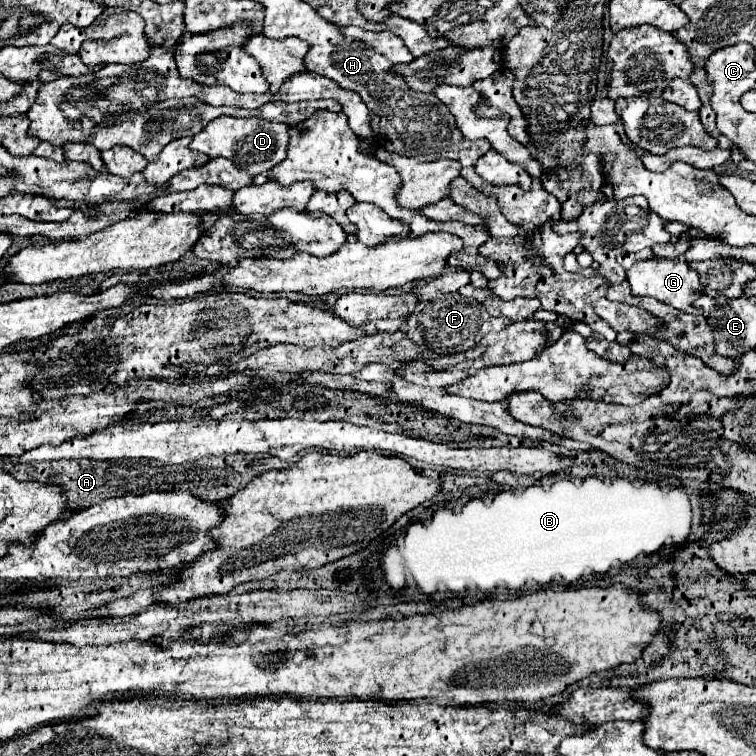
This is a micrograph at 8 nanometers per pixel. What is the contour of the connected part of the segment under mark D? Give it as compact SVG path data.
M218 117L210 121L190 143L192 151L204 153L208 157L224 157L232 159L236 167L244 169L250 175L268 173L272 167L276 167L280 161L286 159L288 151L288 125L266 121L266 119L234 119L234 117Z

